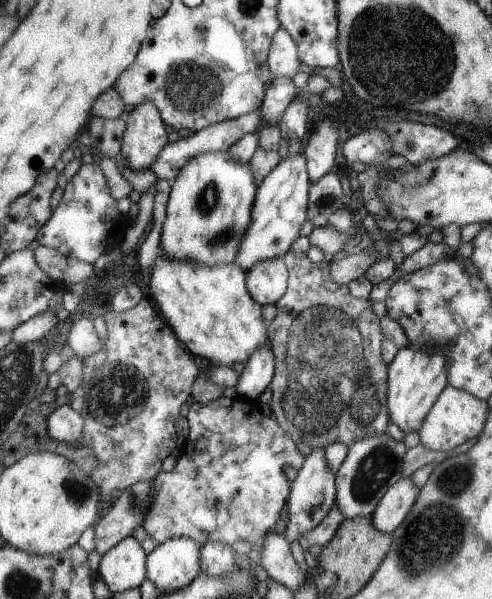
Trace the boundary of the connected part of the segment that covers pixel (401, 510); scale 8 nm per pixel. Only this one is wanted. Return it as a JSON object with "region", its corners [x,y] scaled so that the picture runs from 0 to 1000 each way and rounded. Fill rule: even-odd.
{"region":[[[833,795],[803,805],[754,860],[760,881],[778,890],[801,891],[831,863],[841,840],[850,836],[852,821],[854,816]]]}

